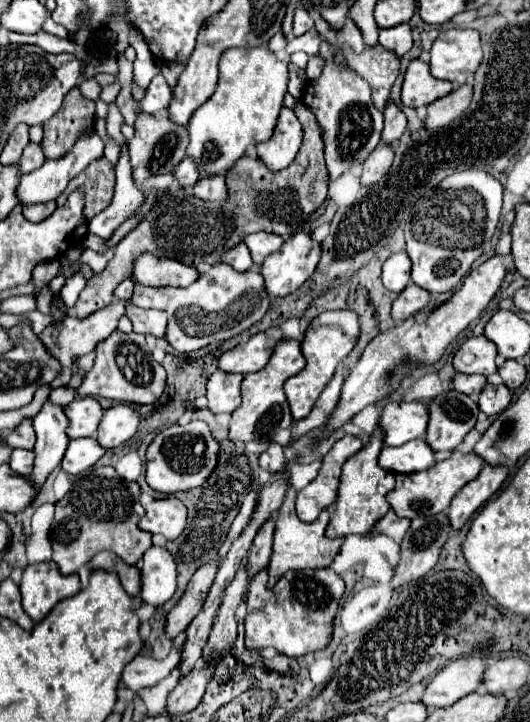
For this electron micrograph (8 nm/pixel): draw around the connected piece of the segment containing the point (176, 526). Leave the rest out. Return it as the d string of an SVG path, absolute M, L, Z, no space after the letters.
M176 496L154 500L146 506L140 528L150 534L162 534L166 540L176 540L186 526L186 506Z

